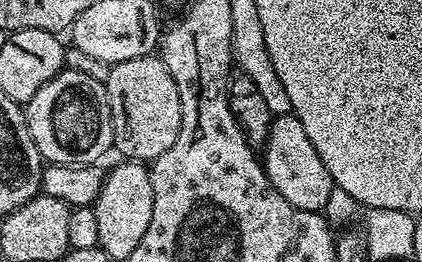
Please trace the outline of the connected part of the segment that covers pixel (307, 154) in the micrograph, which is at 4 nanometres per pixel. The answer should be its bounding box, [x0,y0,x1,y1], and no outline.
[261,114,336,212]

